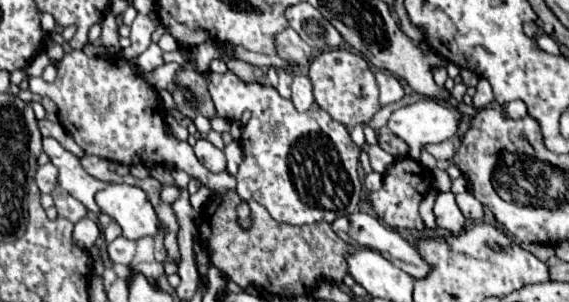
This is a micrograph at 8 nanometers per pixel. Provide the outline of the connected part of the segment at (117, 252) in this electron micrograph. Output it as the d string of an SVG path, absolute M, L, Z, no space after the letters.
M119 236L117 240L113 240L113 242L107 244L107 254L109 254L109 258L111 258L113 264L125 264L125 266L129 266L131 260L133 260L133 256L135 256L135 242Z

